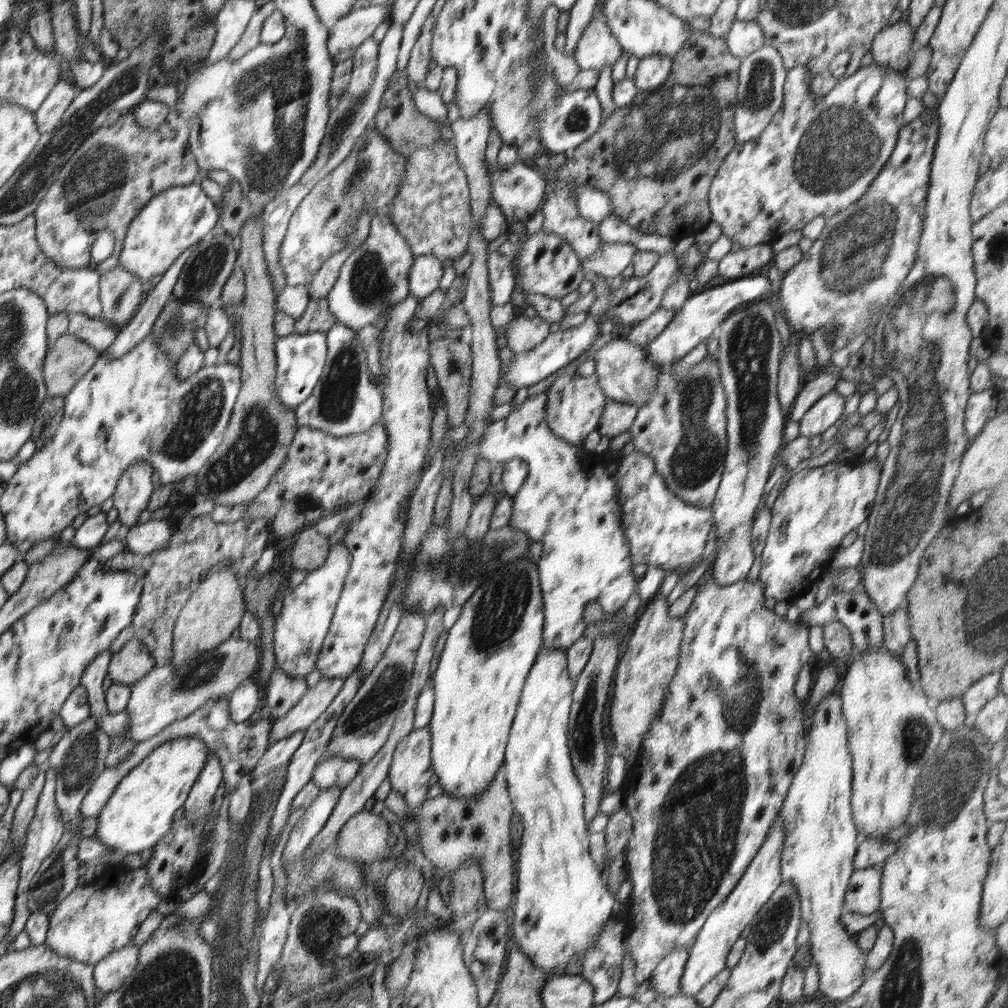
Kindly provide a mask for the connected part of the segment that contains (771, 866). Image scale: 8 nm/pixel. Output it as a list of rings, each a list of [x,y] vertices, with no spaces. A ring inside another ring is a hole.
[[[778,816],[770,825],[762,846],[741,880],[736,883],[734,890],[708,915],[706,922],[695,938],[694,944],[689,949],[689,957],[685,964],[681,987],[679,992],[693,998],[708,984],[721,970],[726,968],[728,953],[732,945],[740,938],[740,933],[746,925],[757,915],[757,912],[771,898],[772,893],[783,882],[780,873],[780,859],[785,839],[785,824]]]

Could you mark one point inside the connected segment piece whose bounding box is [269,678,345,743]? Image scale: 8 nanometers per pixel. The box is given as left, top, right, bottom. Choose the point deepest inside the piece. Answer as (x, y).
(314, 701)

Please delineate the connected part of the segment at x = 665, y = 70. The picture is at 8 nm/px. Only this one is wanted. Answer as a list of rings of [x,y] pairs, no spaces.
[[[645,56],[640,59],[635,77],[636,88],[639,91],[650,91],[662,86],[671,71],[673,58],[671,56]]]

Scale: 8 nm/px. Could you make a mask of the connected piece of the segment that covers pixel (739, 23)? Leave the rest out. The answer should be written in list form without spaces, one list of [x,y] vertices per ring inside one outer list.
[[[736,19],[725,39],[731,55],[742,59],[765,45],[761,26],[755,20]]]

